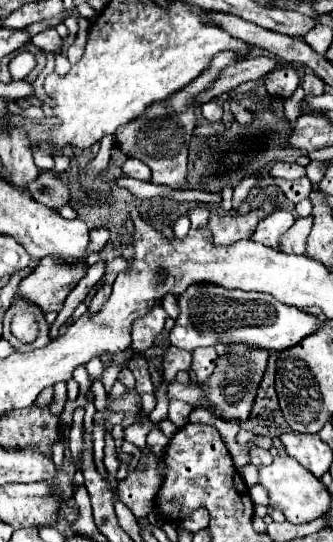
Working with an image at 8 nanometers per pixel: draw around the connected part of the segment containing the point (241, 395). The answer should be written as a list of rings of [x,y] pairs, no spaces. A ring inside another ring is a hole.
[[[230,346],[230,348],[226,348],[226,356],[218,356],[216,368],[204,384],[198,384],[198,382],[180,384],[180,382],[172,380],[166,384],[166,394],[168,394],[168,398],[182,400],[182,402],[190,404],[192,408],[200,408],[202,400],[206,400],[210,406],[214,406],[218,410],[218,416],[222,420],[244,422],[250,418],[258,386],[264,378],[266,366],[268,366],[268,356],[270,356],[270,352],[260,350],[258,346]]]

